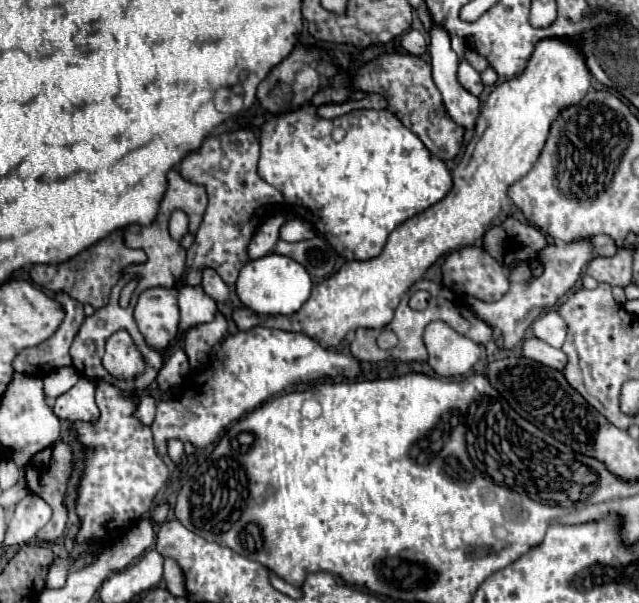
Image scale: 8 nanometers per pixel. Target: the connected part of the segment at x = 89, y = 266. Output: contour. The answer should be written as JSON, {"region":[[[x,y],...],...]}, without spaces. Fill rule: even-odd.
{"region":[[[114,231],[110,233],[106,239],[98,241],[96,245],[88,247],[84,253],[76,255],[74,259],[66,261],[66,263],[58,263],[58,265],[34,265],[30,269],[30,277],[32,281],[52,293],[68,293],[72,299],[80,301],[80,303],[90,303],[92,307],[100,309],[108,303],[110,297],[110,289],[114,287],[114,283],[120,277],[120,271],[130,265],[130,263],[144,263],[146,261],[146,253],[140,249],[128,249],[122,243],[122,231]]]}

